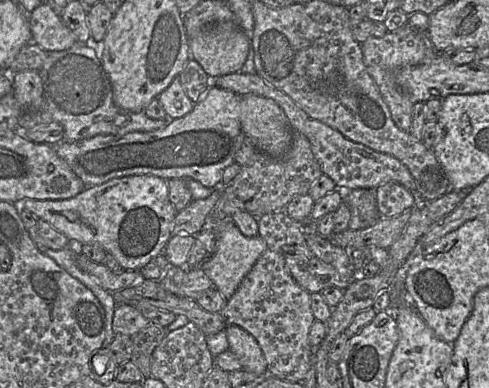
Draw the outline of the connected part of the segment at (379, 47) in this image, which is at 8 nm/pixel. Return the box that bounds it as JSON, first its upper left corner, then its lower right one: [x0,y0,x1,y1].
[361,23,438,132]

